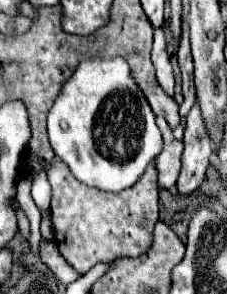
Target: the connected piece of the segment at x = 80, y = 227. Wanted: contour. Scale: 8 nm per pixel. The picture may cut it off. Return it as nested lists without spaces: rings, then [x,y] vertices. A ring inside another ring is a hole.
[[[61,160],[47,166],[47,178],[53,188],[53,234],[63,258],[81,274],[99,262],[119,256],[141,256],[151,248],[153,228],[159,220],[157,168],[151,162],[135,186],[113,194],[79,182]]]

